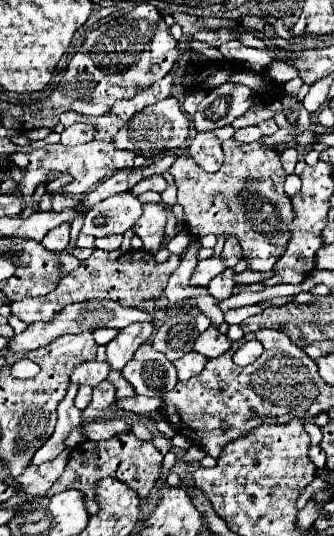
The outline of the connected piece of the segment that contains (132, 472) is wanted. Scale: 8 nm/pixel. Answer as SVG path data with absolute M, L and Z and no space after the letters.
M131 432L109 438L105 442L87 440L71 450L71 458L69 458L69 464L67 464L63 476L47 490L47 496L53 496L67 488L83 490L85 502L87 502L87 512L93 516L99 512L99 504L95 500L95 484L99 480L103 480L105 476L113 476L113 478L125 482L129 488L133 488L141 498L145 498L151 492L151 488L155 486L155 482L161 478L161 462L163 462L163 456L169 452L169 448L171 448L171 440L165 436L157 436L157 438L153 438L153 442L147 444L147 442L141 442Z

